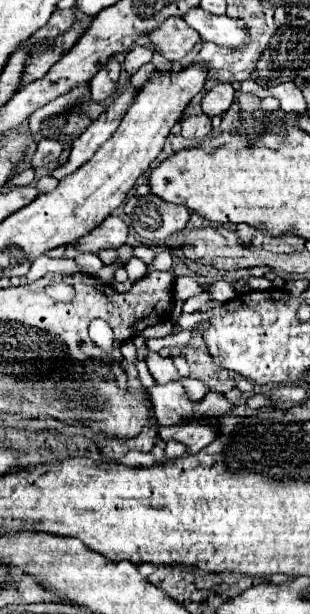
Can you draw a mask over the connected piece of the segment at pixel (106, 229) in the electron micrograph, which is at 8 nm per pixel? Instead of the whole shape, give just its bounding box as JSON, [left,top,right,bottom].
[78,216,128,254]

